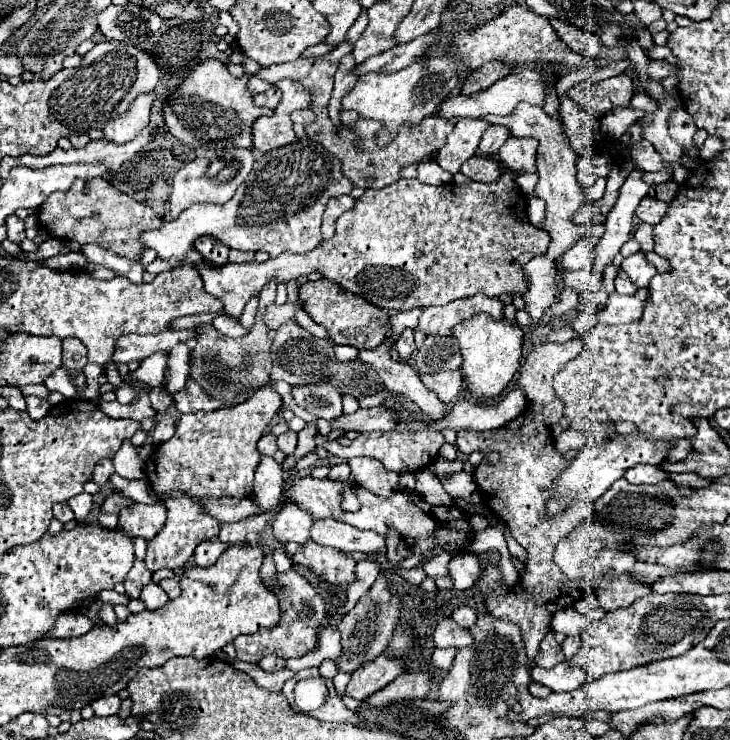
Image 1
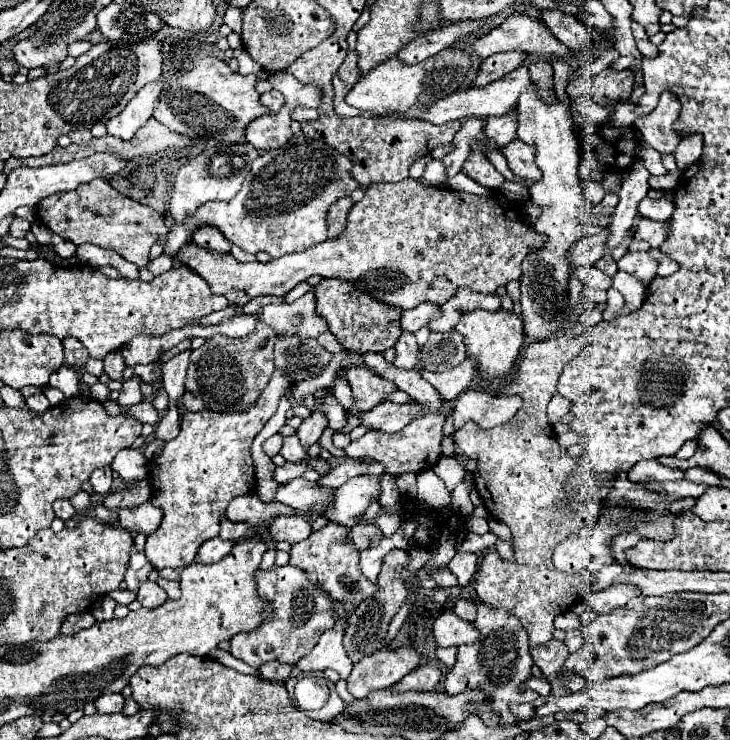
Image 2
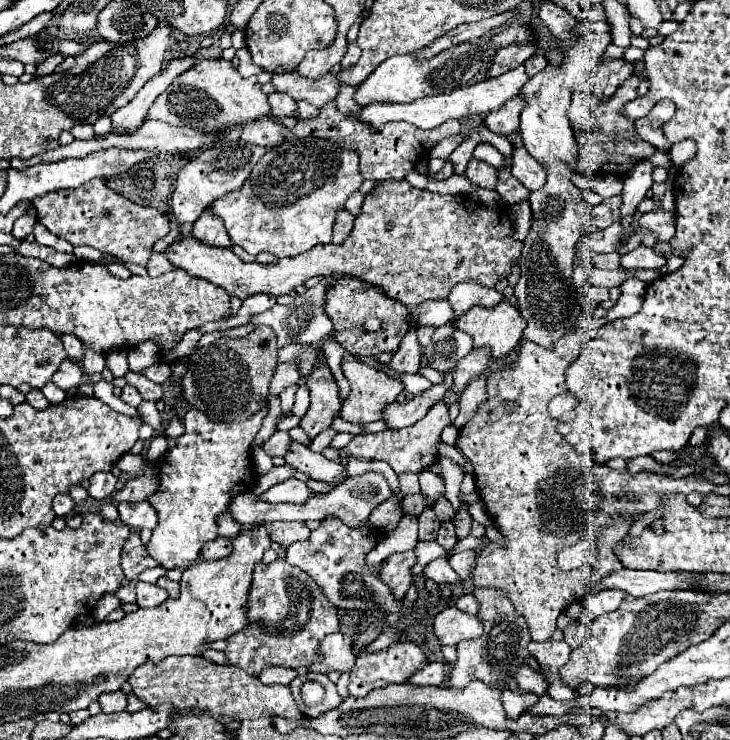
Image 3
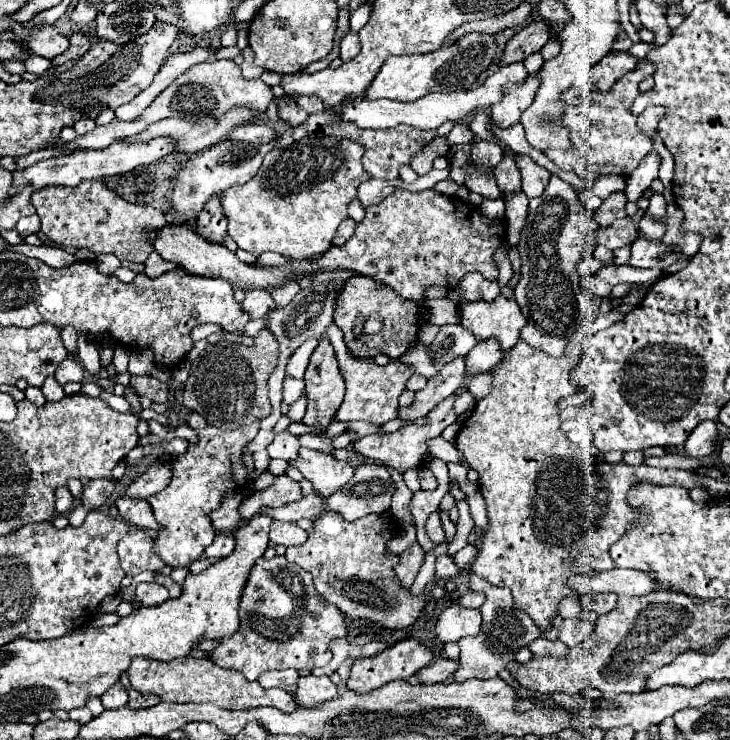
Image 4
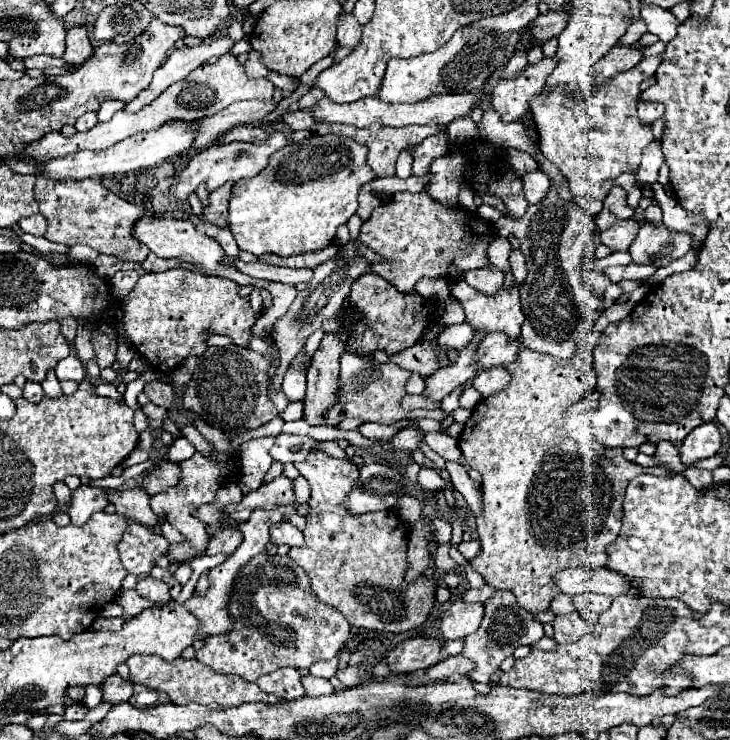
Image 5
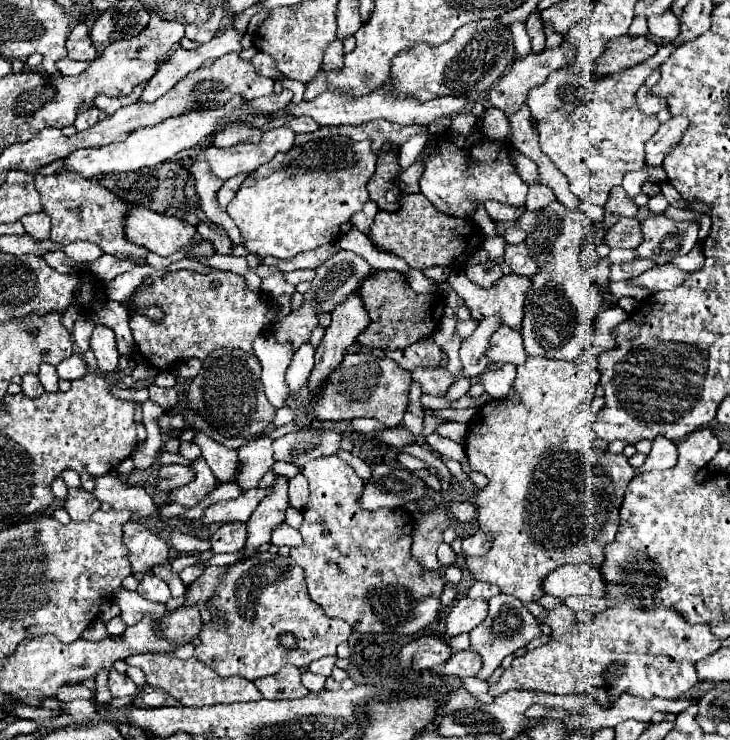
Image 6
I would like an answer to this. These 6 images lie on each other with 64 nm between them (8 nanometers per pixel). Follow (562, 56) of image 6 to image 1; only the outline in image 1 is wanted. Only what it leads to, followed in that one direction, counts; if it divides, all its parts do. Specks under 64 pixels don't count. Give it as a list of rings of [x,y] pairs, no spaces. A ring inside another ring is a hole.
[[[490,124],[490,128],[484,132],[484,136],[480,140],[480,148],[478,148],[480,154],[484,154],[484,156],[496,154],[510,136],[512,136],[512,132],[508,132],[508,126]]]

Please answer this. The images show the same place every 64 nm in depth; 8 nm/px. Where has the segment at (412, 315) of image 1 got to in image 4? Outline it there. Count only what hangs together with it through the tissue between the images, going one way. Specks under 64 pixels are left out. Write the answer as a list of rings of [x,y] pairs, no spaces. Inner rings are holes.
[[[442,298],[442,300],[424,300],[424,306],[428,308],[428,322],[444,326],[444,324],[460,324],[460,308],[454,300]]]

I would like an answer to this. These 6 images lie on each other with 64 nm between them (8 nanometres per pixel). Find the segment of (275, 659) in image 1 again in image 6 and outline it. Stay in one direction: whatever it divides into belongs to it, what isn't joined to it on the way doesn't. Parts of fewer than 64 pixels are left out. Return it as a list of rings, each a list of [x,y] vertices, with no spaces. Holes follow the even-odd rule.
[[[284,666],[272,676],[254,680],[262,698],[266,700],[284,700],[284,698],[304,698],[308,690],[300,682],[300,670],[296,666]]]

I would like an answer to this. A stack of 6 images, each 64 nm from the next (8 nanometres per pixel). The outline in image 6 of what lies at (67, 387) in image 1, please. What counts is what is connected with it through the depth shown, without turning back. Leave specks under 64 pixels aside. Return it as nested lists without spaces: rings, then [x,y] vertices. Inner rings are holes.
[[[72,354],[70,358],[62,360],[62,362],[56,366],[56,370],[58,370],[58,376],[64,378],[64,380],[76,380],[76,378],[82,378],[82,376],[88,372],[84,358],[80,358],[78,354],[76,354],[76,356]]]

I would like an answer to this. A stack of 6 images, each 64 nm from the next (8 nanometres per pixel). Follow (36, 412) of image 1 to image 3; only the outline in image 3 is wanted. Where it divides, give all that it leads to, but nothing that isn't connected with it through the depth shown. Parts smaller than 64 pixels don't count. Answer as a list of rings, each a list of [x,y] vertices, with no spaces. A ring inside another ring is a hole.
[[[32,388],[32,390],[26,394],[26,402],[32,404],[36,410],[44,410],[44,408],[48,406],[48,400],[46,400],[44,394],[42,394],[40,390],[36,390],[36,388]]]

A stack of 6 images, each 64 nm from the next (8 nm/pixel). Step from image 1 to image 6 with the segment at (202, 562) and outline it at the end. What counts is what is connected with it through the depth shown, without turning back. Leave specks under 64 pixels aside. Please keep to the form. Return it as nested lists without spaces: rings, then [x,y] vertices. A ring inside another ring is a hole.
[[[228,522],[222,524],[214,536],[210,538],[212,542],[212,552],[240,552],[246,544],[246,522]]]

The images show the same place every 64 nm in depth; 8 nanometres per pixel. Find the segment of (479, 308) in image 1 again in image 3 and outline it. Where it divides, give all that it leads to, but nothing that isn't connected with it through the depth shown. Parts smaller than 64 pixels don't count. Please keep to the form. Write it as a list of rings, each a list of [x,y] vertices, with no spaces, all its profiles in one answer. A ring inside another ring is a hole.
[[[468,280],[464,284],[456,284],[448,300],[454,308],[454,320],[458,320],[472,306],[496,306],[502,300],[502,294],[496,288],[484,288],[484,284],[476,284],[476,280]]]

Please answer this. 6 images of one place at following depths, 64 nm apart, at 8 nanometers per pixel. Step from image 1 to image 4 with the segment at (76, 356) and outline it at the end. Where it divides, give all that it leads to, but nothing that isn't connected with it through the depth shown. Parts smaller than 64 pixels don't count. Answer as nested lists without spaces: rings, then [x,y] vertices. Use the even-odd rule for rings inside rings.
[[[66,326],[66,328],[62,328],[60,330],[62,332],[62,340],[64,340],[64,346],[68,348],[68,352],[76,352],[76,338],[78,338],[78,334],[76,334],[76,328],[72,328],[72,326]]]

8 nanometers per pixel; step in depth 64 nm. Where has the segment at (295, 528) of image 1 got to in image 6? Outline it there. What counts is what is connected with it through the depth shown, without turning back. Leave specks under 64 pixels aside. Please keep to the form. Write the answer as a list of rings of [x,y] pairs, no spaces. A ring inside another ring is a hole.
[[[282,522],[272,532],[272,544],[276,544],[276,546],[300,546],[302,544],[302,536],[300,536],[298,530],[294,530],[286,522]]]

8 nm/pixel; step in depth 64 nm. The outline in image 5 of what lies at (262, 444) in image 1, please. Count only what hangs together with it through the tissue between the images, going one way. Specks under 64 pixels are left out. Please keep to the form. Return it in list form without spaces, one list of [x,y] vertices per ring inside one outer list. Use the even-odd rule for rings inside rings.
[[[280,434],[276,436],[276,442],[270,450],[270,456],[276,462],[300,462],[306,460],[308,452],[318,450],[318,440],[310,438],[310,436],[292,436],[292,434]]]

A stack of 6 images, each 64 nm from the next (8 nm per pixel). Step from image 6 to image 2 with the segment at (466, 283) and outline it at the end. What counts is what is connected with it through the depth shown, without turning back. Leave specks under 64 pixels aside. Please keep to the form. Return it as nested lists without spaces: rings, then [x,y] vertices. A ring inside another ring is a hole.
[[[500,308],[496,312],[486,312],[486,310],[468,312],[460,318],[460,322],[456,324],[456,330],[466,338],[468,356],[474,356],[478,360],[478,372],[482,374],[482,378],[496,380],[496,378],[504,378],[516,364],[518,352],[524,342],[522,326],[524,322],[520,316]]]

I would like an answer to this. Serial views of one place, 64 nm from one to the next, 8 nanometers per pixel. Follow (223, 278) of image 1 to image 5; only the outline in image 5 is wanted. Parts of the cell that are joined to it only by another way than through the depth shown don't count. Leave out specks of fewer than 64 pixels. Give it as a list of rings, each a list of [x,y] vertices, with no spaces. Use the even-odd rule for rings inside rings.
[[[396,192],[392,202],[382,204],[372,212],[370,220],[362,224],[360,238],[344,244],[340,254],[348,258],[358,256],[356,244],[372,248],[382,258],[388,258],[388,262],[370,264],[370,270],[392,282],[400,292],[414,292],[414,286],[422,276],[444,278],[450,282],[464,276],[470,268],[488,266],[486,248],[494,238],[496,232],[492,224],[466,208],[446,208],[428,196],[428,192]],[[144,214],[140,220],[136,220],[134,238],[138,242],[146,244],[160,258],[186,260],[186,262],[202,268],[202,270],[218,268],[220,266],[220,258],[224,256],[222,246],[214,238],[206,236],[204,232],[200,232],[190,220],[168,220],[168,218],[158,218],[158,216]]]

